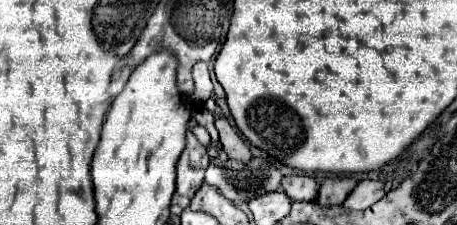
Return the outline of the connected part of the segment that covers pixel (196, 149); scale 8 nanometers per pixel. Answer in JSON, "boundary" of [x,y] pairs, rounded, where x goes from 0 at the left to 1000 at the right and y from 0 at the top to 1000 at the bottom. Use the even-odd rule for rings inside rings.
{"boundary":[[[414,538],[409,573],[409,644],[387,716],[387,858],[405,876],[422,876],[422,858],[444,813],[444,769],[457,733],[453,662],[422,600],[427,547]]]}

